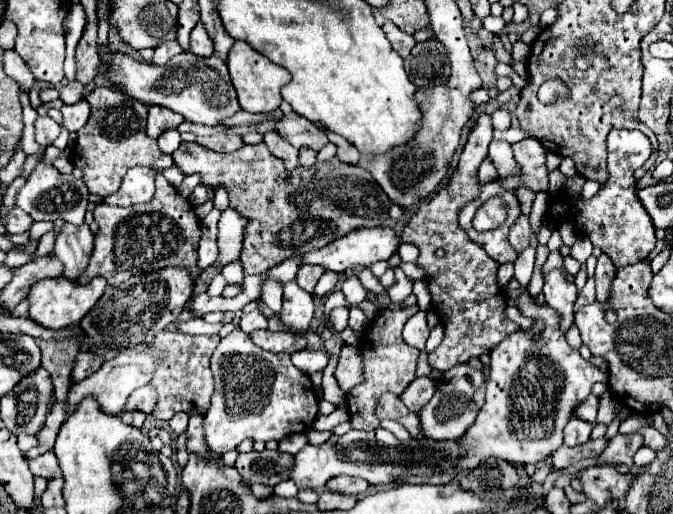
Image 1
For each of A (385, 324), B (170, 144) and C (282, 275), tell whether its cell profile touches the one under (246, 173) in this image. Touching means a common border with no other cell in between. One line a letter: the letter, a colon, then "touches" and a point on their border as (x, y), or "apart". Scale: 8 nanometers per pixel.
A: apart
B: touches (176, 148)
C: touches (283, 261)

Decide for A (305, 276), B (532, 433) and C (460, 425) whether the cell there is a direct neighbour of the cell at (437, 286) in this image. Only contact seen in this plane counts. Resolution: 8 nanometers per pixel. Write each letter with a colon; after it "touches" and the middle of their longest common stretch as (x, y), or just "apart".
A: apart
B: touches (502, 339)
C: touches (454, 366)

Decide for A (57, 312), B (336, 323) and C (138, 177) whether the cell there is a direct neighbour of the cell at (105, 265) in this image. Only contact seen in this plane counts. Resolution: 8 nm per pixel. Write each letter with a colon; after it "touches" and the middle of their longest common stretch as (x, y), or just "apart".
A: touches (93, 278)
B: apart
C: touches (128, 205)

